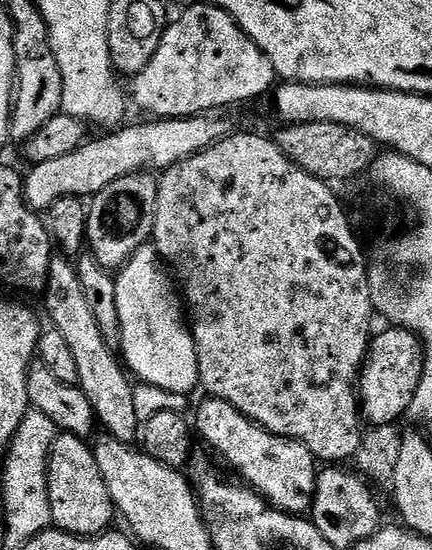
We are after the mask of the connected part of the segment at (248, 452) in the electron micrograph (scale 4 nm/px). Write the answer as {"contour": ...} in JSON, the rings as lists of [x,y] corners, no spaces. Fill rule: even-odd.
{"contour":[[[204,399],[197,407],[194,429],[199,440],[201,437],[237,473],[235,476],[243,484],[255,489],[275,509],[293,515],[304,515],[311,510],[318,461],[303,441],[274,435],[245,413],[239,413],[230,403],[215,399]]]}

